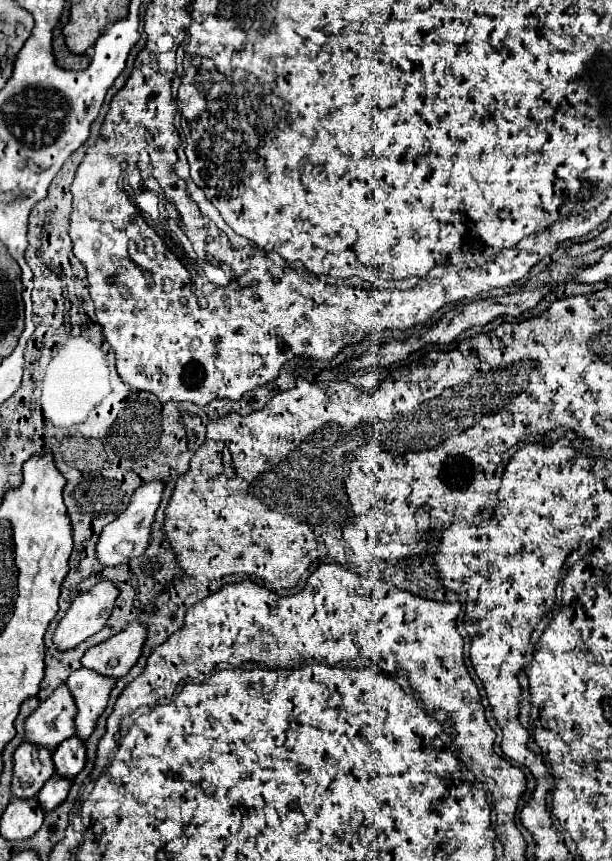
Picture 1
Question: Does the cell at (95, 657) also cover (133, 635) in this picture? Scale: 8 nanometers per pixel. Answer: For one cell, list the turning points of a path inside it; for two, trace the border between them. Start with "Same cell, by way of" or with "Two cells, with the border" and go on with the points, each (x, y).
Same cell, by way of (116, 653)

